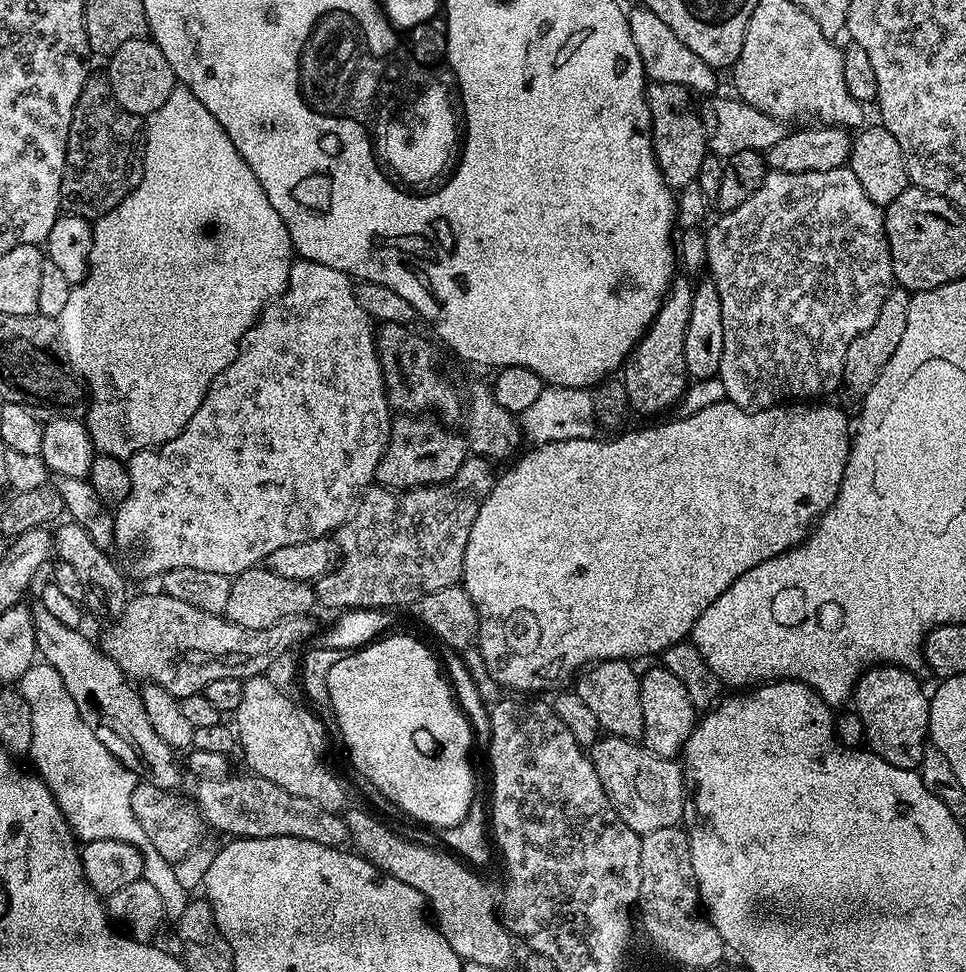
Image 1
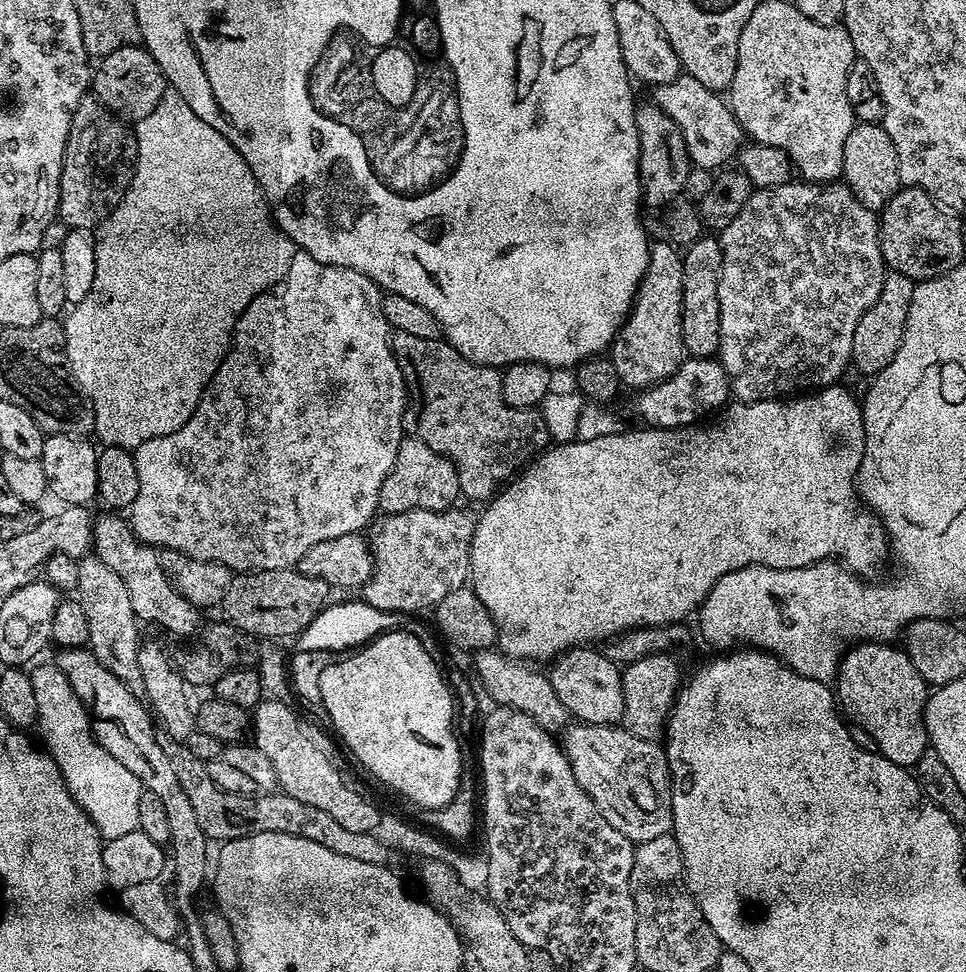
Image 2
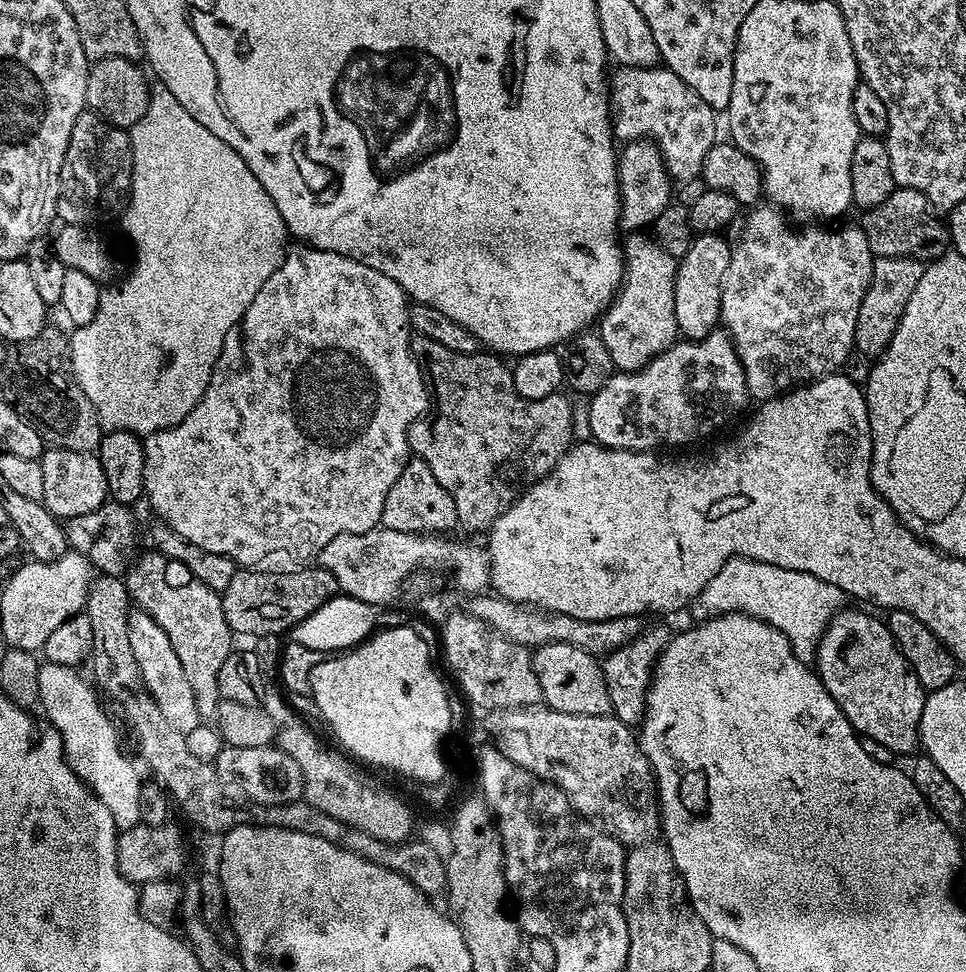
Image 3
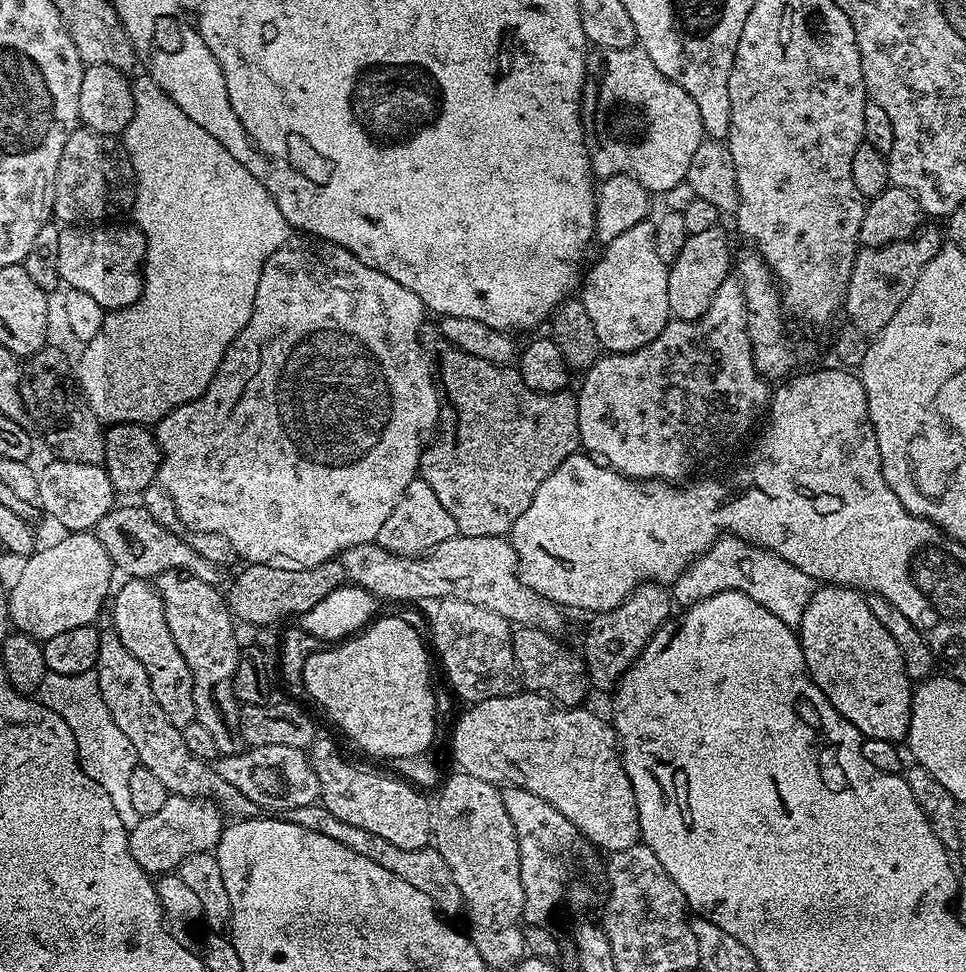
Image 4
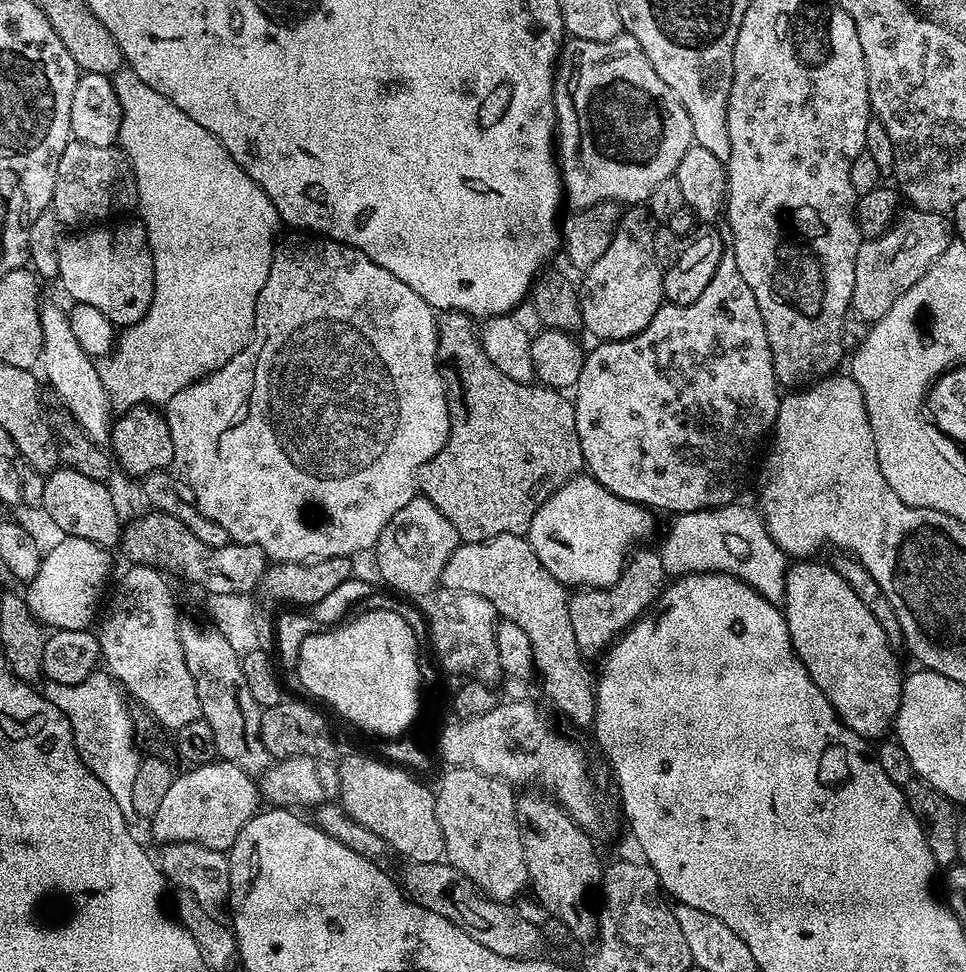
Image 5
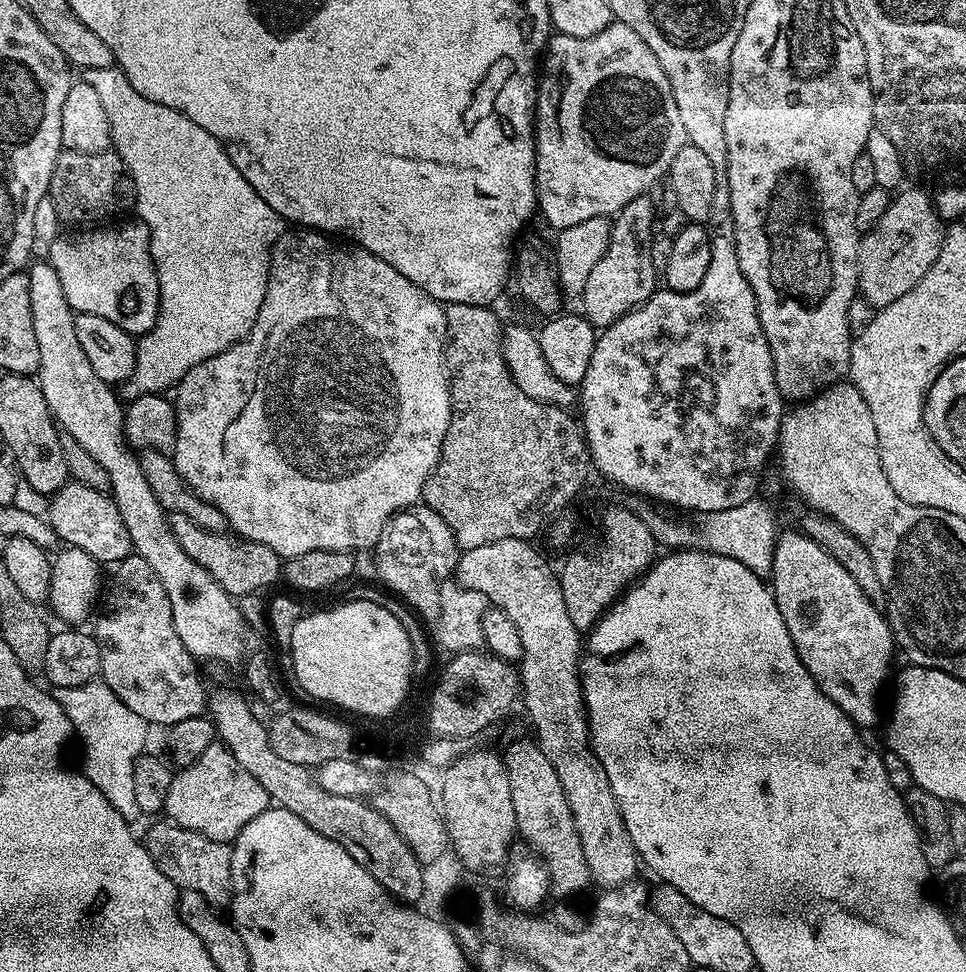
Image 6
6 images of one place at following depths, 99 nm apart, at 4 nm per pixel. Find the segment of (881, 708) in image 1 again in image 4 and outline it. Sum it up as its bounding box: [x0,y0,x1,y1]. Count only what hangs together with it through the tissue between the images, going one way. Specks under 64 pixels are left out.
[798,587,914,744]

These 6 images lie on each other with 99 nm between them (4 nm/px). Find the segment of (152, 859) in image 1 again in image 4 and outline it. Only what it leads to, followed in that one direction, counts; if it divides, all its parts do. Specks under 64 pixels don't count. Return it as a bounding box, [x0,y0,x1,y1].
[38,671,140,830]

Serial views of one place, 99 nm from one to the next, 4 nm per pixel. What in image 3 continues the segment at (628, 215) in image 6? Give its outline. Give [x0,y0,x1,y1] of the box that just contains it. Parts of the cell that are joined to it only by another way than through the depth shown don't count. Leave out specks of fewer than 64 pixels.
[598,231,678,372]

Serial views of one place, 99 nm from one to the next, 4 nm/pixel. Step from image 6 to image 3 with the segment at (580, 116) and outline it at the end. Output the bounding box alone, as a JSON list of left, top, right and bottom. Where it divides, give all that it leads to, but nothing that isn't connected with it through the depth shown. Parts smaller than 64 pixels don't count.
[610,66,717,184]

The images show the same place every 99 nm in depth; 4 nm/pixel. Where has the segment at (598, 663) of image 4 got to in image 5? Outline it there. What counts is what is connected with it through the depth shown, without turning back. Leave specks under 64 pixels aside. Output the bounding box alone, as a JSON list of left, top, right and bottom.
[569,546,666,657]

